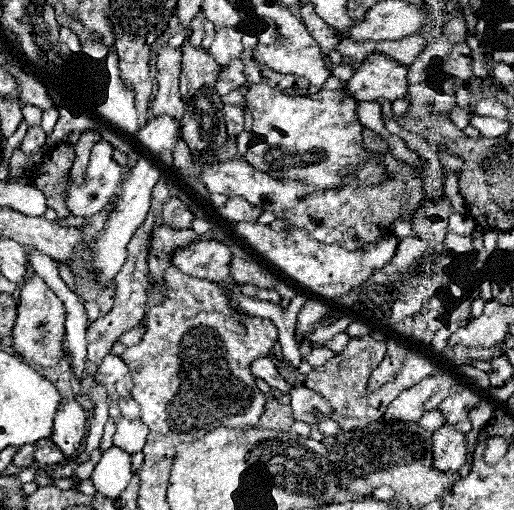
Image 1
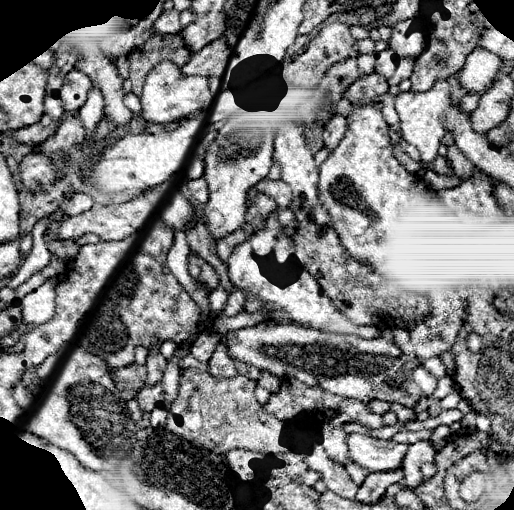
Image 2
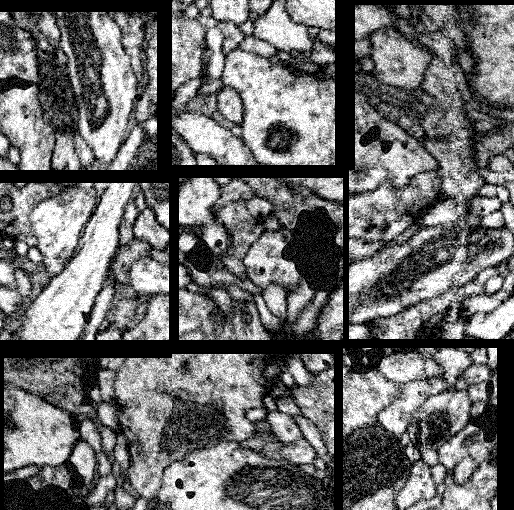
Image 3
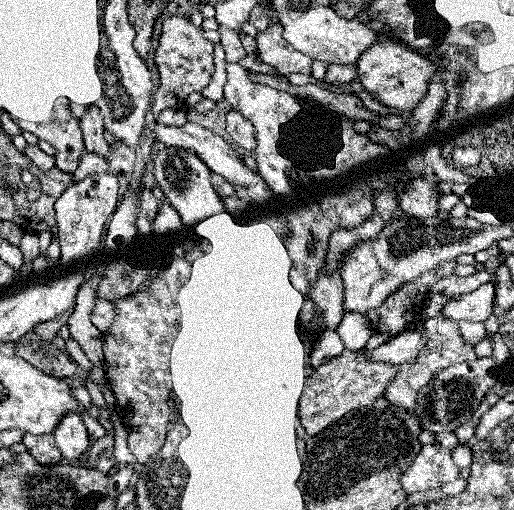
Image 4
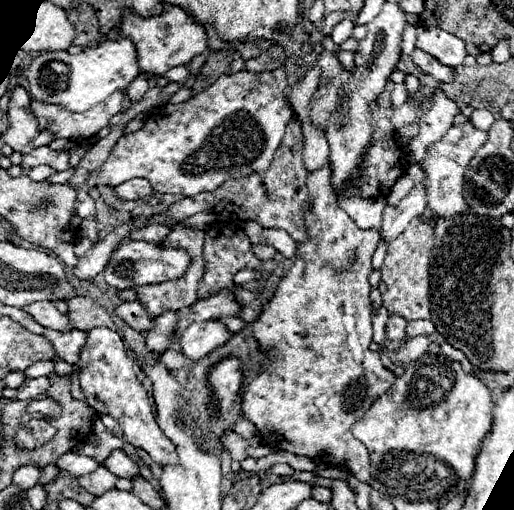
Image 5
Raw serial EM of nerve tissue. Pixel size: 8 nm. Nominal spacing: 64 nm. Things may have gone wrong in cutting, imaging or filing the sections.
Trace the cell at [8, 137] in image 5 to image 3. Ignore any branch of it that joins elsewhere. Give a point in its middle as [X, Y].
[235, 8]

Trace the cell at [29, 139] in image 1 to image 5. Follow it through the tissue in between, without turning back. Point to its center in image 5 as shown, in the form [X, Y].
[33, 387]

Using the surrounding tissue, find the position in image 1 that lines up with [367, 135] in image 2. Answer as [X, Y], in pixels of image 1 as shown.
[258, 103]

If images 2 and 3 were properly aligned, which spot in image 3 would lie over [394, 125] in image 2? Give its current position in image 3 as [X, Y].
[273, 53]

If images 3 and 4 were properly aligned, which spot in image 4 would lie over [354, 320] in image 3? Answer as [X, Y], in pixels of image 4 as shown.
[357, 317]

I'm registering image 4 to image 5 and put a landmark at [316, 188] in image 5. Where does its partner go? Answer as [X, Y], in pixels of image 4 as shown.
[339, 255]

